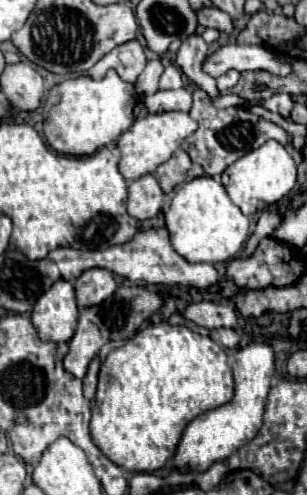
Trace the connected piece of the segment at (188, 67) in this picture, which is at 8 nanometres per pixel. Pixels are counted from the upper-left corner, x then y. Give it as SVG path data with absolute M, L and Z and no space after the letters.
M193 34L177 50L177 66L185 72L189 80L193 80L201 90L205 90L210 98L215 98L219 95L216 79L201 70L207 52L209 46L205 44L205 40L199 34Z

